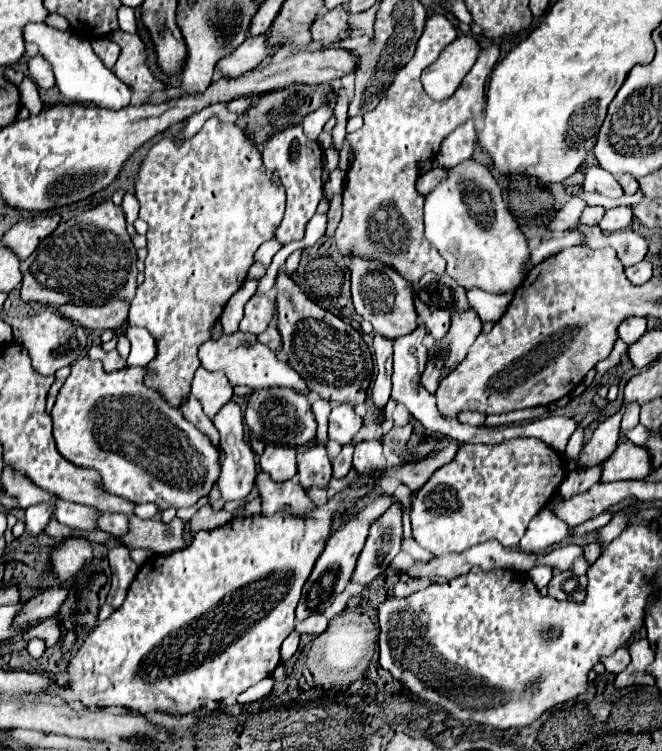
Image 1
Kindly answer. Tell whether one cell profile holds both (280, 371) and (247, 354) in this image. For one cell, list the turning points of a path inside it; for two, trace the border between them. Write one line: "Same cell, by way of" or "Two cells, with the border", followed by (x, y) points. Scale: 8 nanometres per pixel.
Same cell, by way of (266, 355)

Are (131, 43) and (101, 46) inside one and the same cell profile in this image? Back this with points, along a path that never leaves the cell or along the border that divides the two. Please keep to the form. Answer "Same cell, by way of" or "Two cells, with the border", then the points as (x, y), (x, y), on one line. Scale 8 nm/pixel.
Two cells, with the border (109, 37), (112, 42), (116, 42), (122, 49), (120, 58), (118, 58), (118, 62), (116, 62), (112, 70)

